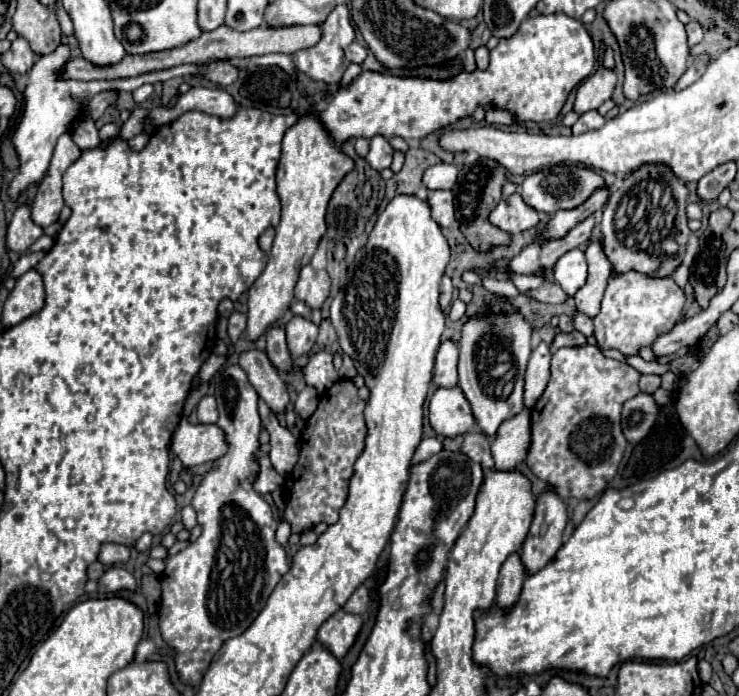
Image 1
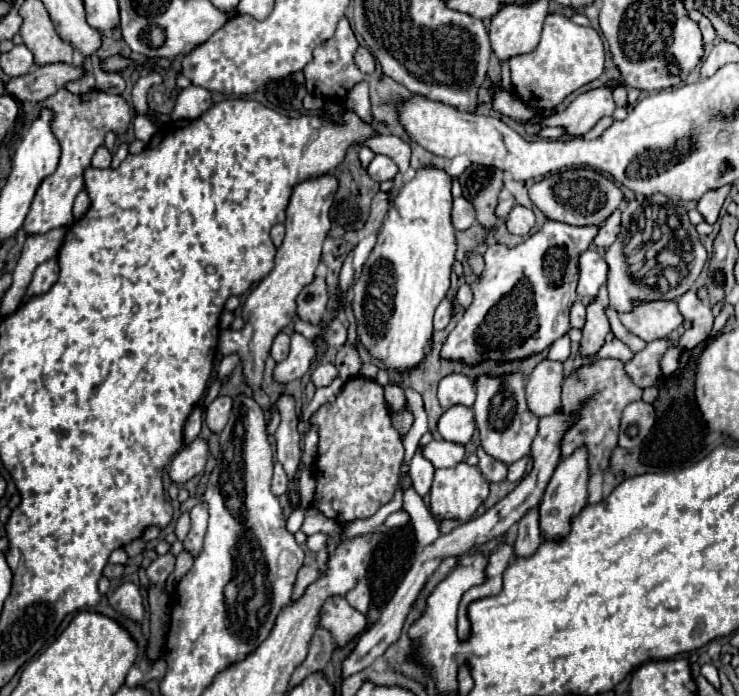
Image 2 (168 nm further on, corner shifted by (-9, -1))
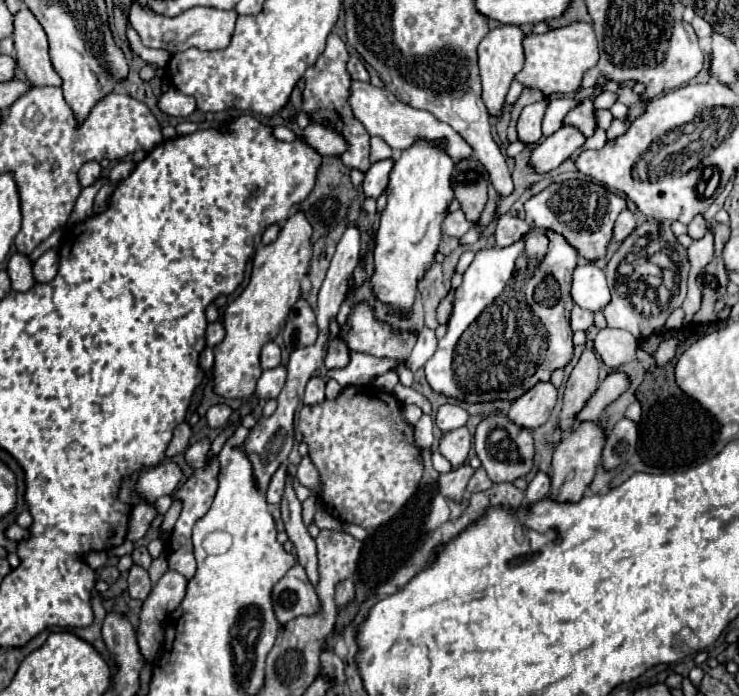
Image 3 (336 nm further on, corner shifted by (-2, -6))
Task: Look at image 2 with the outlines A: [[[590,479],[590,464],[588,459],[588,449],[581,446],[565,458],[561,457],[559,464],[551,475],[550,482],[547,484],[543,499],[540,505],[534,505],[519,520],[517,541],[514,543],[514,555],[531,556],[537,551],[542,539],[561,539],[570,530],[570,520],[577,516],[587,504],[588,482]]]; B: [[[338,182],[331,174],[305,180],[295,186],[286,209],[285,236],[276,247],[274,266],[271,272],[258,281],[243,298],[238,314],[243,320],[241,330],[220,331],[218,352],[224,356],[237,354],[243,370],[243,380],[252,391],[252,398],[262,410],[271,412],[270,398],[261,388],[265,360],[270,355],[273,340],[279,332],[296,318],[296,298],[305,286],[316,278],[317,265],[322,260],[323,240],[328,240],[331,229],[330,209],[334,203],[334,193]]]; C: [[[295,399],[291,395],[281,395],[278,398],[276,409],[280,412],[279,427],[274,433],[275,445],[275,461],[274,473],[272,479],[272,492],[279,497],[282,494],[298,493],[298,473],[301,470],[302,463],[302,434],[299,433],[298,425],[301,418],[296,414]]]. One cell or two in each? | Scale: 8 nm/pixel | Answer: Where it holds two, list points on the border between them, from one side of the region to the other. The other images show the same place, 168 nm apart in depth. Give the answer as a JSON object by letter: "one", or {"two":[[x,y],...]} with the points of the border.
{"A":{"two":[[540,505],[539,529],[542,538]]},"B":"one","C":{"two":[[275,460],[281,465],[287,477],[288,493]]}}

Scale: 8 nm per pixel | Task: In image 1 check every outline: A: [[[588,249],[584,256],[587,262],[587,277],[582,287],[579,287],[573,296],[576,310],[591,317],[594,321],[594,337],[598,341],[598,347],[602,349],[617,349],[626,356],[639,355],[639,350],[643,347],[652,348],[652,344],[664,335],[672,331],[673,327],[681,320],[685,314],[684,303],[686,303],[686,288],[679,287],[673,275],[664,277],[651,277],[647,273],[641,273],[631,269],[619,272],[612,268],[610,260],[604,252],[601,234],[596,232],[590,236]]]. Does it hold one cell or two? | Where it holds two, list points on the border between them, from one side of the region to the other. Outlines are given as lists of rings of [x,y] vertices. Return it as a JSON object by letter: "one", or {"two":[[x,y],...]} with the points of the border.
{"A":{"two":[[612,268],[607,276],[605,289],[600,299],[599,310],[593,318]]}}

